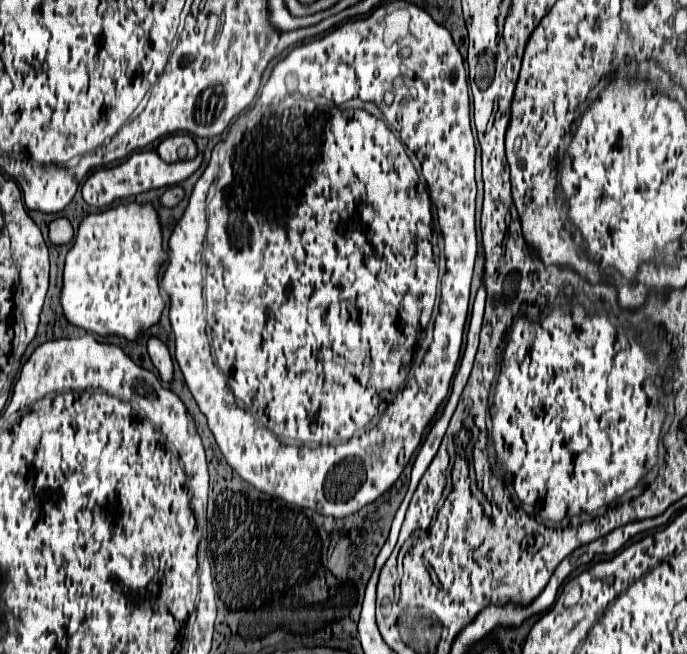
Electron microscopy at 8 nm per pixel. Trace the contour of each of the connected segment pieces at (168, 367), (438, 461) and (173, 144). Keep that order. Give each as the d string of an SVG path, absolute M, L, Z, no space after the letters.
M148 337L146 347L148 347L148 355L150 355L154 367L160 371L162 381L170 381L172 379L172 359L170 359L166 345L158 337Z
M445 435L428 469L420 480L406 512L406 517L400 530L397 545L386 563L395 565L398 552L406 539L417 529L428 529L437 511L436 507L441 499L446 484L446 470L449 464L447 443L449 437Z
M170 135L170 137L166 137L166 139L158 145L156 153L160 155L162 161L166 161L166 163L176 163L176 161L178 161L176 151L178 151L180 145L186 145L186 147L188 147L188 159L190 159L190 153L192 153L192 157L194 157L192 143L194 143L194 141L192 141L190 135Z

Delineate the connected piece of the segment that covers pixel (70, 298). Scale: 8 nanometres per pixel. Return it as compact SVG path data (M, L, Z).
M118 205L102 213L88 215L82 219L74 245L66 255L64 267L64 287L62 287L62 309L70 323L94 331L98 335L122 335L126 339L136 339L138 333L158 323L164 309L164 299L158 291L158 267L166 259L162 251L162 231L158 215L152 205Z

